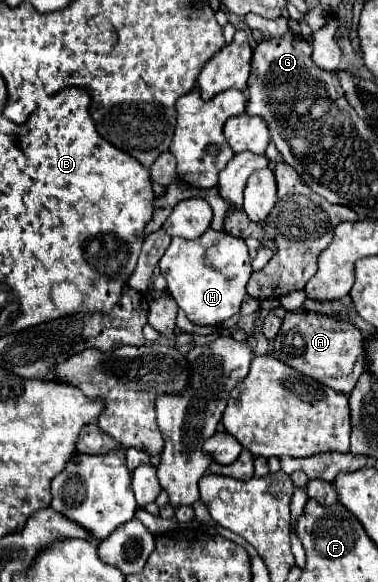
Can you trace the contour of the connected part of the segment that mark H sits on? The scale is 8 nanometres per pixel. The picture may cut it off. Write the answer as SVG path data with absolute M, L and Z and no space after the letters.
M213 229L191 241L173 237L169 249L159 261L159 267L161 273L165 273L169 293L195 325L219 325L239 313L247 295L245 285L253 271L245 241Z

